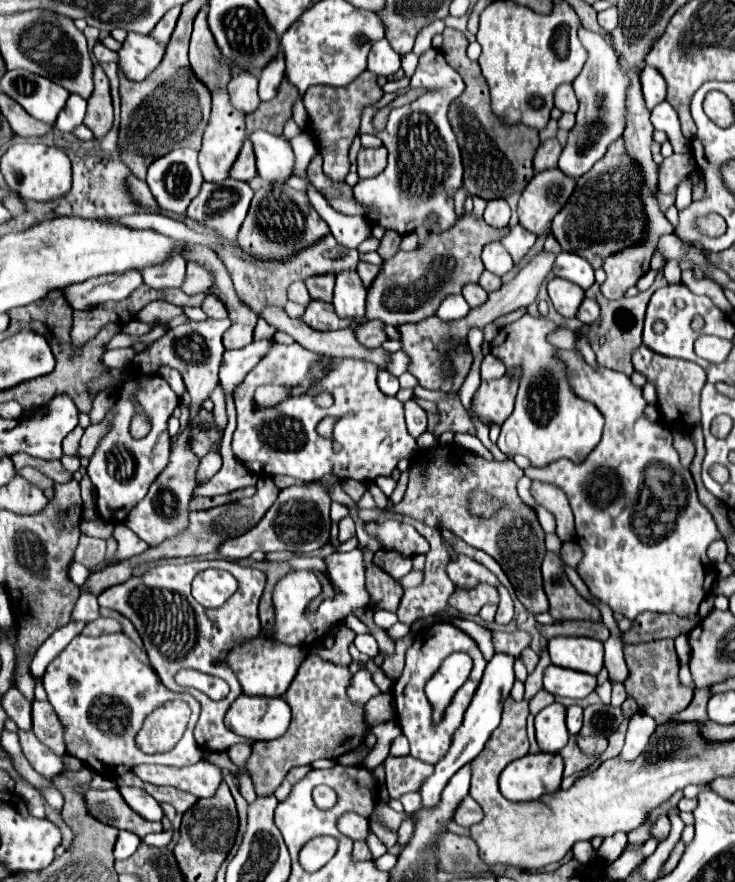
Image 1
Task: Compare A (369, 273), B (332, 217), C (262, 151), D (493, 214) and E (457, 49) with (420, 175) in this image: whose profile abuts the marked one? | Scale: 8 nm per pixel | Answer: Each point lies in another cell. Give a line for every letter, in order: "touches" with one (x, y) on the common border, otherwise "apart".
A: apart
B: touches (367, 220)
C: apart
D: apart
E: touches (448, 109)

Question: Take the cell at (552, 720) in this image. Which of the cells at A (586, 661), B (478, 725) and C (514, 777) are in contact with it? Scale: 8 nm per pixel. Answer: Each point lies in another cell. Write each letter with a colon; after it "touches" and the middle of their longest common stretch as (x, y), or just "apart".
A: apart
B: apart
C: touches (549, 752)

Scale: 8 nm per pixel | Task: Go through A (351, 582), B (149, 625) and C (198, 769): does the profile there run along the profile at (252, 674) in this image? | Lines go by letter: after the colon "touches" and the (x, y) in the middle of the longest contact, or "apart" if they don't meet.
A: touches (283, 642)
B: touches (232, 667)
C: apart

